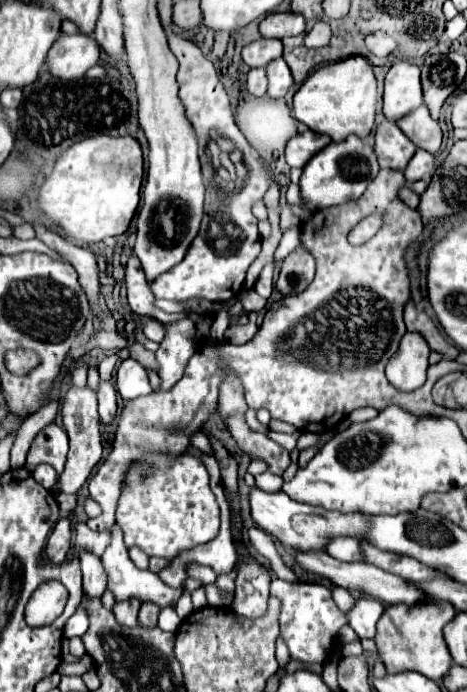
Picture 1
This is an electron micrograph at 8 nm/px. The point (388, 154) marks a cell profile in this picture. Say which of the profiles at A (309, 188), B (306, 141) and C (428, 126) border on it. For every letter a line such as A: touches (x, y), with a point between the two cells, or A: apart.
A: touches (375, 155)
B: apart
C: touches (406, 135)

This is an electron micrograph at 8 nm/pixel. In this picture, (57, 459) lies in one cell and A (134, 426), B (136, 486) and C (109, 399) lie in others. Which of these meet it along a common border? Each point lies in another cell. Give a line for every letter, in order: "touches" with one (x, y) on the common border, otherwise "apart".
A: apart
B: apart
C: apart

